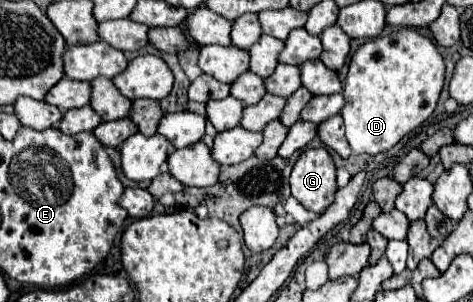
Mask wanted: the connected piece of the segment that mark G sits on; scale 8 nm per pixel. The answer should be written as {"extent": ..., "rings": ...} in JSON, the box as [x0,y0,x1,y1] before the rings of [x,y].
{"extent":[290,148,336,214],"rings":[[[326,148],[304,150],[290,174],[292,196],[310,212],[322,214],[336,194],[336,168]]]}

